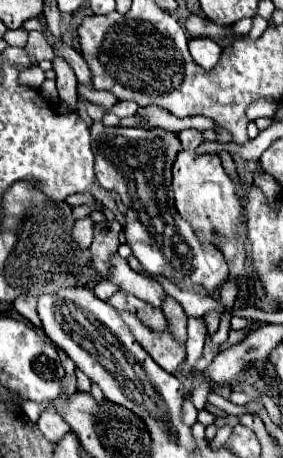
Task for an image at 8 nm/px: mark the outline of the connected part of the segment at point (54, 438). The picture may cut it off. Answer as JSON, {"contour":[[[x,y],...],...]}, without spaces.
{"contour":[[[56,410],[42,412],[42,416],[38,420],[38,428],[50,442],[58,442],[70,430],[68,424],[56,414]]]}

